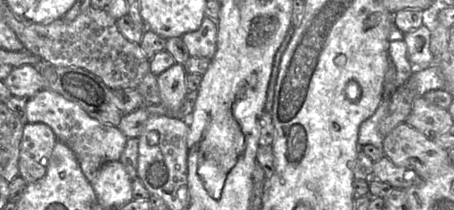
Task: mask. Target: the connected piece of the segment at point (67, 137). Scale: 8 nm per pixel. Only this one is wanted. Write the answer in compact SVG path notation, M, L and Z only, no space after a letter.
M42 89L27 99L26 122L48 125L57 141L63 142L73 151L83 174L92 185L106 163L120 159L127 141L127 137L117 127L92 118L77 104L52 90Z

